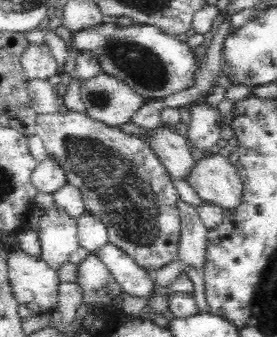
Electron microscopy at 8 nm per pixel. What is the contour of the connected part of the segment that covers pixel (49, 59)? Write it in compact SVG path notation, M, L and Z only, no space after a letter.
M46 41L35 44L29 43L25 51L20 54L20 64L26 73L27 79L48 81L58 73L58 65Z

